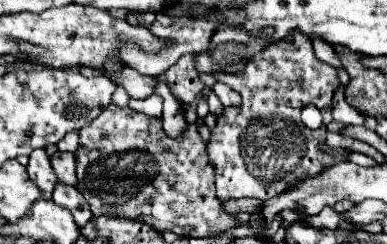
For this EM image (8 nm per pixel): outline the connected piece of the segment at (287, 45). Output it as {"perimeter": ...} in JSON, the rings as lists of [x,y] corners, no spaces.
{"perimeter":[[[294,31],[292,40],[283,39],[268,46],[268,50],[256,54],[242,72],[214,74],[214,78],[242,96],[240,108],[226,108],[224,114],[218,116],[218,124],[212,130],[206,148],[216,170],[216,194],[220,200],[252,196],[265,201],[312,178],[324,166],[338,162],[336,158],[318,152],[326,128],[310,130],[300,122],[300,110],[306,104],[314,104],[322,110],[324,122],[330,122],[332,94],[340,86],[336,70],[314,56],[310,38]]]}

